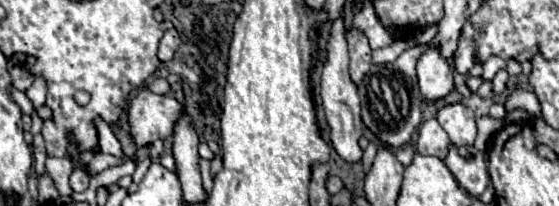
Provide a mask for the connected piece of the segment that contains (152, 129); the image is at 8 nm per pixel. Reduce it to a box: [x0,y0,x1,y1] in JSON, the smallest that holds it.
[128,89,182,147]

